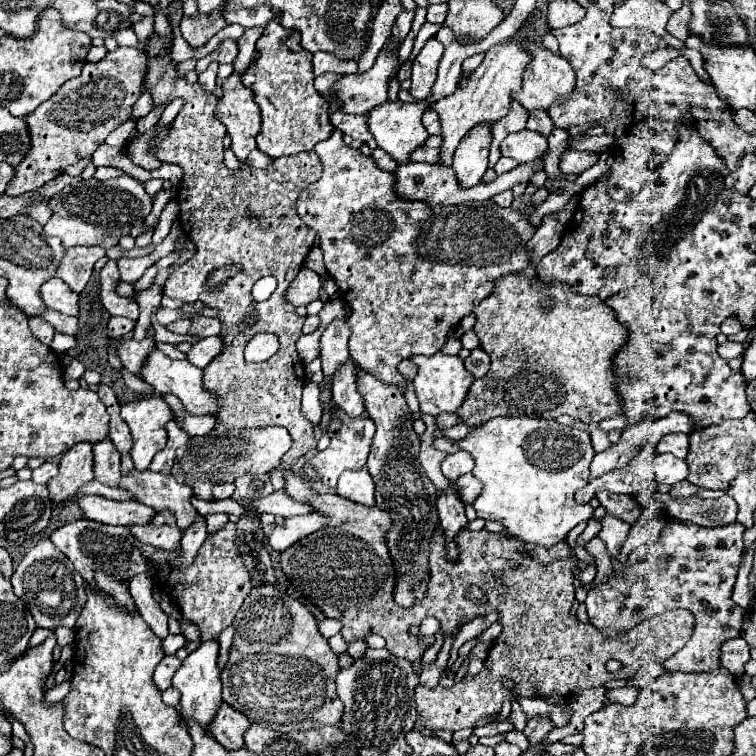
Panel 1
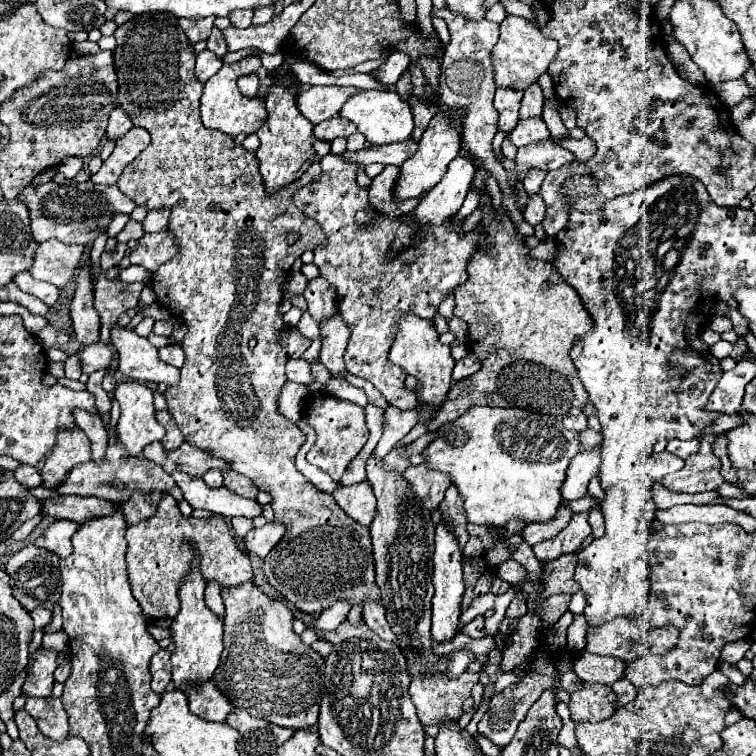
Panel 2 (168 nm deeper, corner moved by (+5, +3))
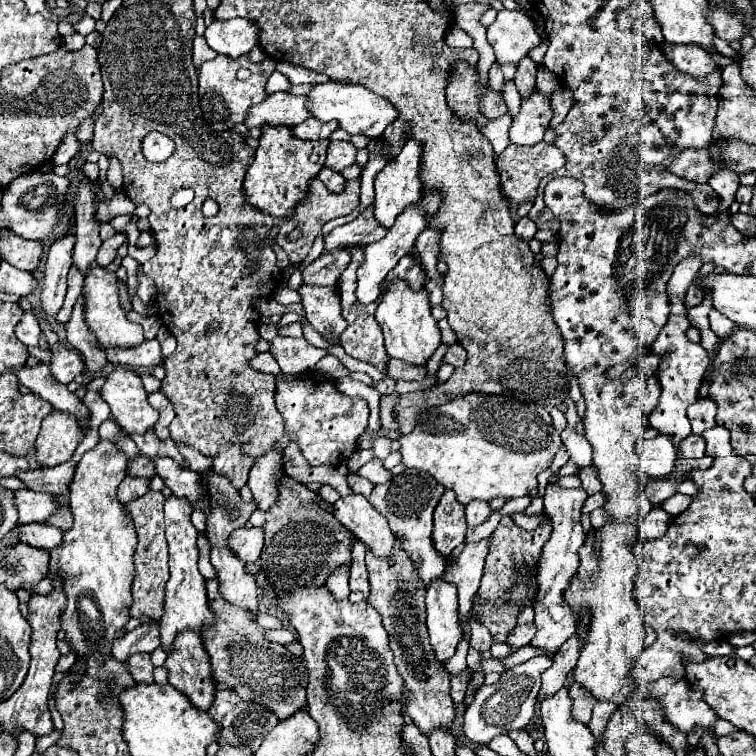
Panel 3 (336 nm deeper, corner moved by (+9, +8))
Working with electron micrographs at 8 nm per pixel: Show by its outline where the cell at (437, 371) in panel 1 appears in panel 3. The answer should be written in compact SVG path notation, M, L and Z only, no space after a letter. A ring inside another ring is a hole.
M396 279L388 285L386 293L382 295L378 307L376 307L376 321L380 323L384 331L384 343L386 353L396 359L404 359L410 365L424 367L426 361L432 357L432 353L440 345L440 329L436 325L436 319L430 313L430 293L426 289L414 291L406 281Z

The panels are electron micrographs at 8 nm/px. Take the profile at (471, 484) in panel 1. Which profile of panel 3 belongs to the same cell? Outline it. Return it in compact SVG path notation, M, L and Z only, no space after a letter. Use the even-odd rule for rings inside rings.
M444 491L440 503L434 509L434 531L432 531L434 547L444 557L450 557L452 549L464 543L464 535L466 535L464 505L456 501L452 491Z

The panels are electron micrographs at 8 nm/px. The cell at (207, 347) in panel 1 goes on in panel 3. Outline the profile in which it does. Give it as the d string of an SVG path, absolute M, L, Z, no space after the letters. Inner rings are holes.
M156 339L144 341L138 347L102 347L108 363L128 367L154 367L162 365L162 353Z

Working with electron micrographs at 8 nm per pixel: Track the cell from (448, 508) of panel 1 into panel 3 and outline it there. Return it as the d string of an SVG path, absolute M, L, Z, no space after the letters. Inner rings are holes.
M436 579L426 591L426 627L430 645L438 663L446 663L462 639L458 625L458 595L456 587Z

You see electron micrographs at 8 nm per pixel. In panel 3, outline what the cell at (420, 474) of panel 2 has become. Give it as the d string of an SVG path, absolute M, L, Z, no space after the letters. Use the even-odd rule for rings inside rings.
M406 469L402 475L396 475L390 481L376 485L372 489L372 493L368 495L368 501L372 503L372 507L376 511L384 513L384 517L388 519L392 533L402 539L402 549L406 551L410 561L418 565L418 575L426 589L428 589L430 581L442 577L444 563L446 563L446 559L434 549L432 539L430 539L432 513L442 497L442 493L444 493L444 487L440 483L436 483L432 477L416 479L416 471Z

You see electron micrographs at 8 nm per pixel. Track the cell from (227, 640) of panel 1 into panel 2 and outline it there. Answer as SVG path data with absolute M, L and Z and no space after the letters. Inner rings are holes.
M217 581L211 582L207 585L204 599L208 608L216 613L218 617L224 619L225 606L221 596L221 586Z

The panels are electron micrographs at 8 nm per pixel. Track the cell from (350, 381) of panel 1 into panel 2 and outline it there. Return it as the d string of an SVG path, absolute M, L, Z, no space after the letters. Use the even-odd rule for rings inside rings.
M336 316L336 320L328 320L328 324L320 324L320 336L322 336L322 350L320 360L330 370L334 378L344 378L346 364L344 364L344 350L348 342L348 326Z

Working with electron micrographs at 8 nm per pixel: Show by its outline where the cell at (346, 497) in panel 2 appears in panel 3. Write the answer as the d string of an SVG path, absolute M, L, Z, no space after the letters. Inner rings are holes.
M352 493L338 499L334 503L334 515L374 553L374 557L392 557L396 537L384 515L380 515L364 495Z

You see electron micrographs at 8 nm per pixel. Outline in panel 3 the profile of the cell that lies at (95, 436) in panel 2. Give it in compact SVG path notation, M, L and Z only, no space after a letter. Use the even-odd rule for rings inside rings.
M38 363L34 367L24 365L20 371L16 371L16 377L22 385L26 385L32 393L40 395L44 401L48 401L54 409L62 409L72 413L74 417L90 417L90 411L84 407L84 403L68 391L66 385L60 385L52 379L50 369L46 363Z

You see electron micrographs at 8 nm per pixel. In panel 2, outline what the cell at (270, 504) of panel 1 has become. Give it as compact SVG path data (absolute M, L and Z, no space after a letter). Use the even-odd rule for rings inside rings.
M174 472L176 486L184 492L184 500L192 508L204 508L210 510L218 516L234 518L234 516L246 516L254 518L262 514L262 504L258 500L250 500L244 496L238 496L236 492L220 486L220 488L210 488L204 484L202 478L188 478L184 472Z

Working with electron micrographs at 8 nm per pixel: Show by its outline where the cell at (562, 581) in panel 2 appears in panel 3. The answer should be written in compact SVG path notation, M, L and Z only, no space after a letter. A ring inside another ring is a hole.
M516 625L510 631L510 635L506 639L506 645L512 647L512 649L520 649L520 647L528 645L530 639L532 639L532 631L534 631L534 625Z

